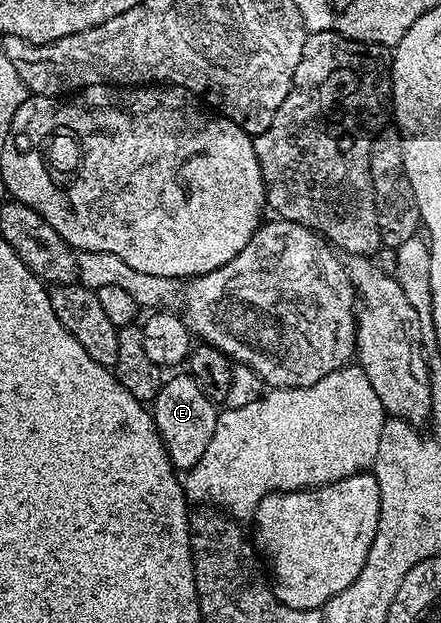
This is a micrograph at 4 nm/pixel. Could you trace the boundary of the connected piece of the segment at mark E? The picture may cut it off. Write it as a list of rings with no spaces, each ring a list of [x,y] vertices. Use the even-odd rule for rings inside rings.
[[[173,373],[162,382],[156,399],[151,404],[151,414],[161,440],[165,442],[165,448],[169,454],[169,460],[173,462],[178,472],[184,473],[193,468],[203,457],[207,444],[211,442],[211,433],[215,433],[218,408],[195,385],[195,381],[188,373]]]

